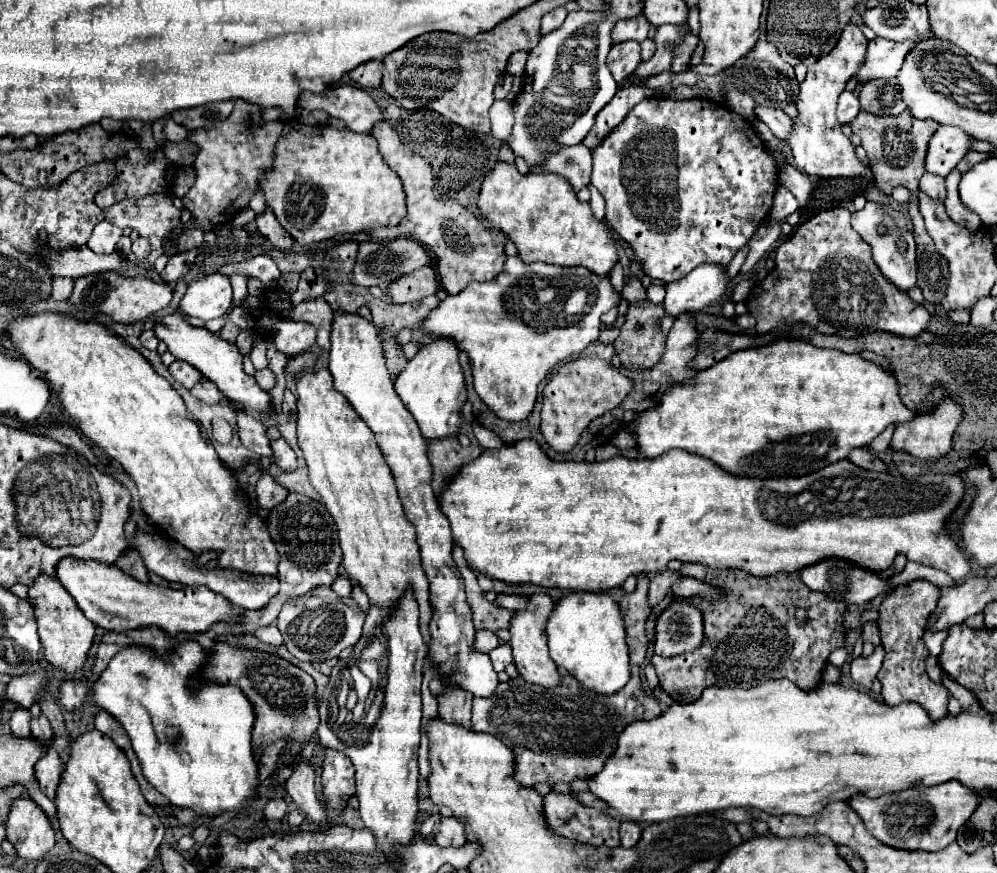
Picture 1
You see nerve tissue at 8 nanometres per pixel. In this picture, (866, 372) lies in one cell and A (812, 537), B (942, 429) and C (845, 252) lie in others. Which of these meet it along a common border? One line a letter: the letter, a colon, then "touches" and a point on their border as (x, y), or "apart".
A: touches (739, 474)
B: touches (905, 420)
C: touches (782, 337)

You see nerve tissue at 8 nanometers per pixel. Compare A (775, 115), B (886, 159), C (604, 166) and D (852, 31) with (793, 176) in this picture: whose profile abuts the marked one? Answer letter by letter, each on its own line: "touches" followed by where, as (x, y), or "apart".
A: apart
B: apart
C: touches (778, 176)
D: touches (799, 169)

